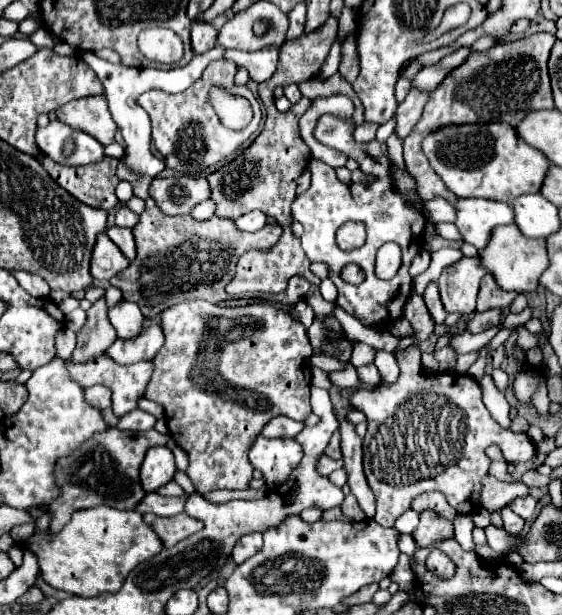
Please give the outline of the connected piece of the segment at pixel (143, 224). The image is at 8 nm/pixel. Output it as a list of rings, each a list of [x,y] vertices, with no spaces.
[[[123,161],[117,169],[117,177],[127,179],[133,185],[133,193],[145,199],[147,209],[141,213],[141,221],[133,231],[137,241],[137,257],[131,261],[131,267],[123,271],[123,275],[115,275],[115,279],[111,279],[111,285],[123,293],[123,301],[137,303],[147,319],[159,317],[161,311],[183,299],[207,299],[213,303],[223,301],[225,283],[229,283],[231,269],[237,259],[251,249],[271,249],[271,241],[279,241],[283,233],[279,225],[265,225],[257,233],[245,233],[239,231],[231,219],[217,215],[205,221],[197,221],[191,215],[169,217],[159,211],[147,195],[149,179],[131,175],[131,171],[123,167]]]

